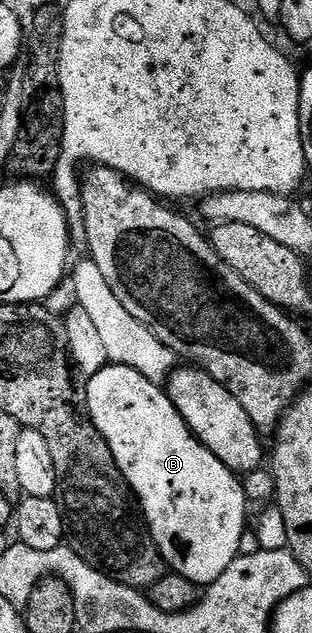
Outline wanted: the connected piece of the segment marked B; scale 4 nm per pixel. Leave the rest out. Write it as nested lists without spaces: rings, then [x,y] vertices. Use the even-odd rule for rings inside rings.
[[[108,365],[88,376],[85,388],[89,398],[89,416],[99,433],[107,441],[123,477],[129,483],[139,510],[149,529],[153,543],[161,550],[166,564],[176,574],[198,585],[213,583],[241,554],[241,538],[247,529],[245,523],[245,488],[234,472],[226,469],[193,435],[183,421],[179,409],[169,400],[169,392],[133,368]]]

